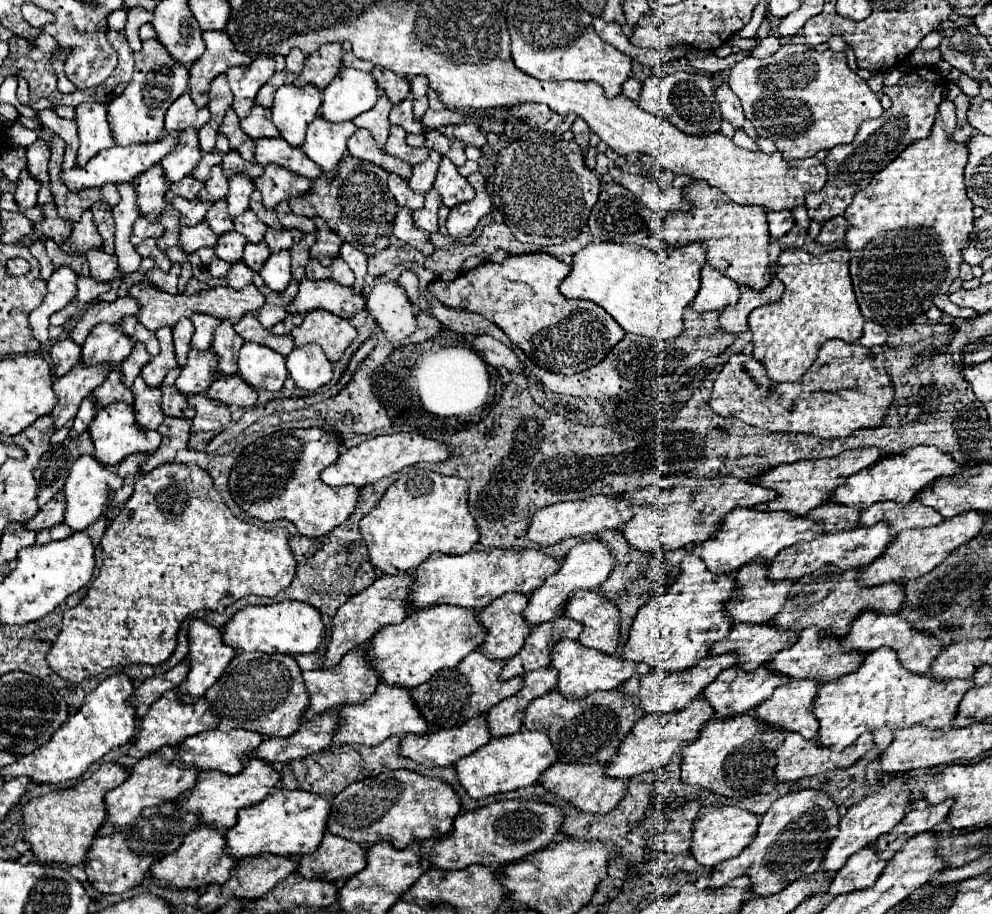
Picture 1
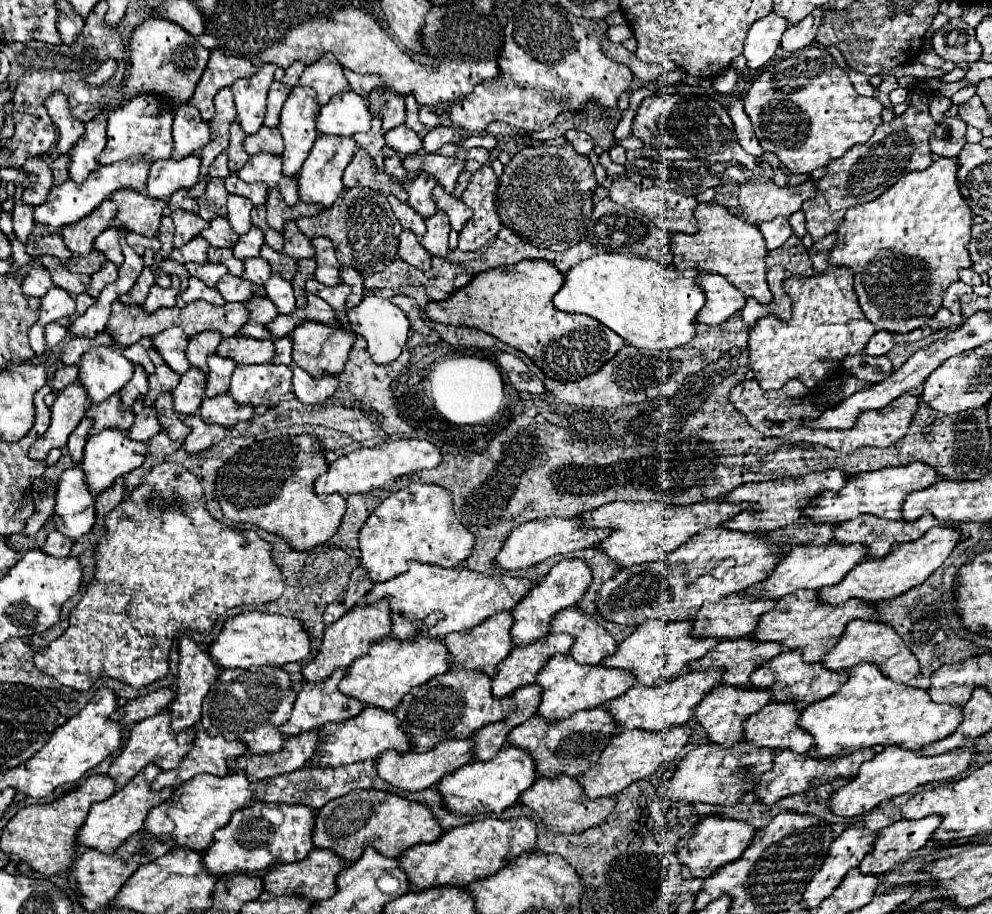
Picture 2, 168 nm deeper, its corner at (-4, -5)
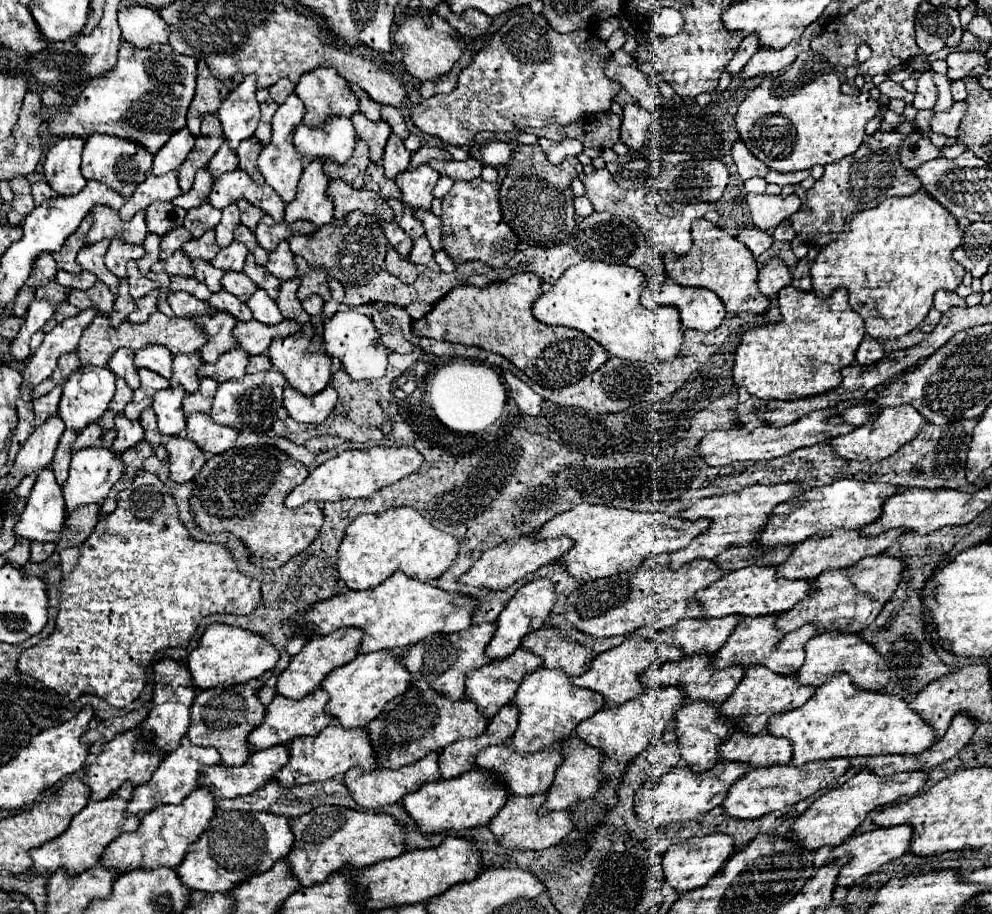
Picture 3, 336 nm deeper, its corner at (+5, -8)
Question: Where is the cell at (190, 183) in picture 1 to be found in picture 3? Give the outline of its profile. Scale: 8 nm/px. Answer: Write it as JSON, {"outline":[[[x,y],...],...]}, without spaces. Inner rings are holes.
{"outline":[[[157,201],[147,209],[147,227],[151,233],[165,235],[173,227],[181,227],[187,211],[169,201]]]}

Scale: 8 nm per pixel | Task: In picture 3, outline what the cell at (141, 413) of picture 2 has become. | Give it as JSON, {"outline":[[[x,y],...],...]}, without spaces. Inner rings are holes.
{"outline":[[[117,415],[115,429],[117,429],[117,437],[115,437],[115,443],[111,447],[115,453],[123,453],[125,449],[133,447],[135,443],[139,443],[143,439],[141,423],[139,421],[129,421],[125,415]]]}

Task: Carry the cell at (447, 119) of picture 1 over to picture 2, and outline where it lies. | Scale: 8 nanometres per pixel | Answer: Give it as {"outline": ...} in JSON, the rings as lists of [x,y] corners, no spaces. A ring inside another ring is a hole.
{"outline":[[[436,126],[424,136],[424,152],[432,154],[432,152],[438,152],[444,144],[458,144],[460,140],[462,140],[462,136],[456,128]]]}

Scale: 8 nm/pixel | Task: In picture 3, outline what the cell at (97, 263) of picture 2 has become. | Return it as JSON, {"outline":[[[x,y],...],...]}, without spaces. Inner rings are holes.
{"outline":[[[57,271],[55,281],[61,283],[63,287],[67,287],[67,289],[89,289],[89,287],[95,285],[97,277],[89,271],[81,271],[77,275],[69,275],[69,271]]]}

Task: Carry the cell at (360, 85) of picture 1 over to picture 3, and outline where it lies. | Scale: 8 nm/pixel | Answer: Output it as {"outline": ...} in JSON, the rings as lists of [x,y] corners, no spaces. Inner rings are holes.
{"outline":[[[329,119],[321,127],[305,127],[303,123],[295,129],[295,147],[305,161],[313,157],[333,157],[337,163],[345,163],[355,149],[357,133],[351,119]]]}

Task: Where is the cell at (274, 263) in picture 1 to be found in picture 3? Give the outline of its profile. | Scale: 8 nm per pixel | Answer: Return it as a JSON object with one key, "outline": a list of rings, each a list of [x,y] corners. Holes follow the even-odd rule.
{"outline":[[[257,289],[253,293],[253,297],[249,297],[247,305],[253,311],[253,319],[257,319],[265,325],[277,325],[283,321],[283,315],[281,315],[277,303],[273,299],[269,299],[269,295],[265,295],[265,291],[261,291],[261,289]]]}

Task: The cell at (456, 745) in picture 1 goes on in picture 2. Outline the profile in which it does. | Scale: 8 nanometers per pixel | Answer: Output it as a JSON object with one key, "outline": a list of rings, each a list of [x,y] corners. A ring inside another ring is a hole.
{"outline":[[[472,738],[470,740],[446,740],[426,754],[406,752],[404,756],[398,756],[396,752],[382,752],[382,756],[376,758],[376,772],[384,782],[400,788],[402,792],[418,792],[418,790],[434,786],[446,774],[458,770],[460,766],[468,762],[472,762]]]}

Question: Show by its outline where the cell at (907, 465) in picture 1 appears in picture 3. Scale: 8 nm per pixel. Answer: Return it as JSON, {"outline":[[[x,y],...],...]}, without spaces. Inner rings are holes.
{"outline":[[[839,479],[825,487],[813,487],[809,491],[803,491],[801,495],[779,503],[773,509],[773,515],[755,541],[763,547],[775,547],[775,545],[795,545],[805,541],[807,537],[819,533],[819,531],[831,531],[831,529],[861,529],[873,521],[879,519],[881,507],[885,503],[885,483],[865,483],[855,479]]]}

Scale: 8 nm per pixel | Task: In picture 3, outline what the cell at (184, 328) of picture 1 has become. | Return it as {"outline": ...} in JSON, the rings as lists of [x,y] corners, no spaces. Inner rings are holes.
{"outline":[[[149,345],[135,353],[135,367],[145,367],[145,369],[159,373],[165,379],[171,379],[171,375],[173,375],[171,359],[173,359],[173,355],[167,347]]]}

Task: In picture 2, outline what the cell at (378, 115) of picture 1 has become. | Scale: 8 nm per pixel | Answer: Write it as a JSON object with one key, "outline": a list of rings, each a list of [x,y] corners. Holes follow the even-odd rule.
{"outline":[[[372,118],[370,132],[366,132],[366,134],[354,134],[352,138],[354,138],[354,142],[360,148],[364,148],[368,152],[368,156],[376,162],[376,168],[382,172],[382,148],[384,148],[386,142],[384,142],[384,136],[380,132],[380,128],[382,128],[380,124],[382,124],[382,120]]]}

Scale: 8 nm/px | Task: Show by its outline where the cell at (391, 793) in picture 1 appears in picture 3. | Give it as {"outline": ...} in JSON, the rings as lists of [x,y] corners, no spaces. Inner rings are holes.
{"outline":[[[321,805],[297,819],[291,819],[291,829],[295,835],[295,845],[287,855],[287,861],[293,875],[297,875],[299,883],[305,887],[325,881],[331,873],[341,871],[347,865],[353,869],[363,869],[383,859],[397,857],[407,847],[405,827],[387,813]]]}

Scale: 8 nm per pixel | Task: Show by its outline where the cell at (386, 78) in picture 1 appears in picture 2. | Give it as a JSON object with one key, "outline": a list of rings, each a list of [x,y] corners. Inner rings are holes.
{"outline":[[[380,86],[380,92],[370,94],[368,106],[374,116],[382,118],[382,134],[404,124],[404,120],[406,120],[404,98],[394,96],[392,92],[386,92],[384,86]]]}

